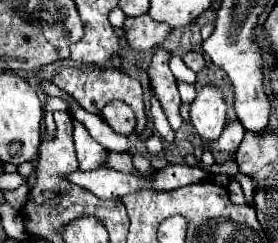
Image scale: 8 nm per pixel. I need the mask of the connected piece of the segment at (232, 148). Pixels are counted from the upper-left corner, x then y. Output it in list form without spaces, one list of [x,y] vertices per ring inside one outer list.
[[[234,120],[234,122],[228,122],[226,124],[221,136],[216,142],[204,144],[204,146],[210,148],[212,152],[236,152],[238,146],[240,146],[240,142],[242,142],[242,136],[244,136],[244,128],[242,128],[242,124],[238,120]]]

